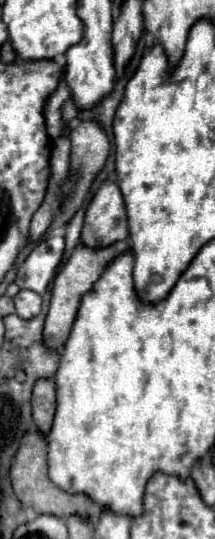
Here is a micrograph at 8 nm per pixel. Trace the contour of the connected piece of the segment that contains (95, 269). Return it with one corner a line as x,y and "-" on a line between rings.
116,241
116,243
112,243
112,245
104,247
104,249
94,249
94,247
88,247
88,245
82,245
82,243
76,245
76,249
68,257
66,265
60,269
60,273
54,279
50,309
46,313
46,325
44,325
44,343
46,343
46,347
58,349
60,345
64,345
64,341
70,335
70,329
72,329
72,323
74,323
74,317
76,317
82,295
88,293
94,287
100,273
108,265
108,261
112,261
116,255
120,255
120,253
124,253
128,249
130,247
124,241

